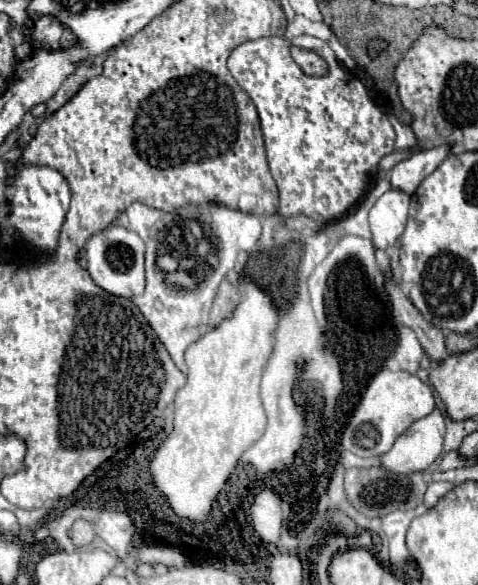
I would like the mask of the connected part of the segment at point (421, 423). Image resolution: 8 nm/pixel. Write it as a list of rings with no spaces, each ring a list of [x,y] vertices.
[[[433,411],[429,417],[415,421],[391,447],[389,453],[383,453],[379,459],[381,469],[391,473],[407,475],[425,471],[443,449],[445,437],[445,419],[441,411]]]

